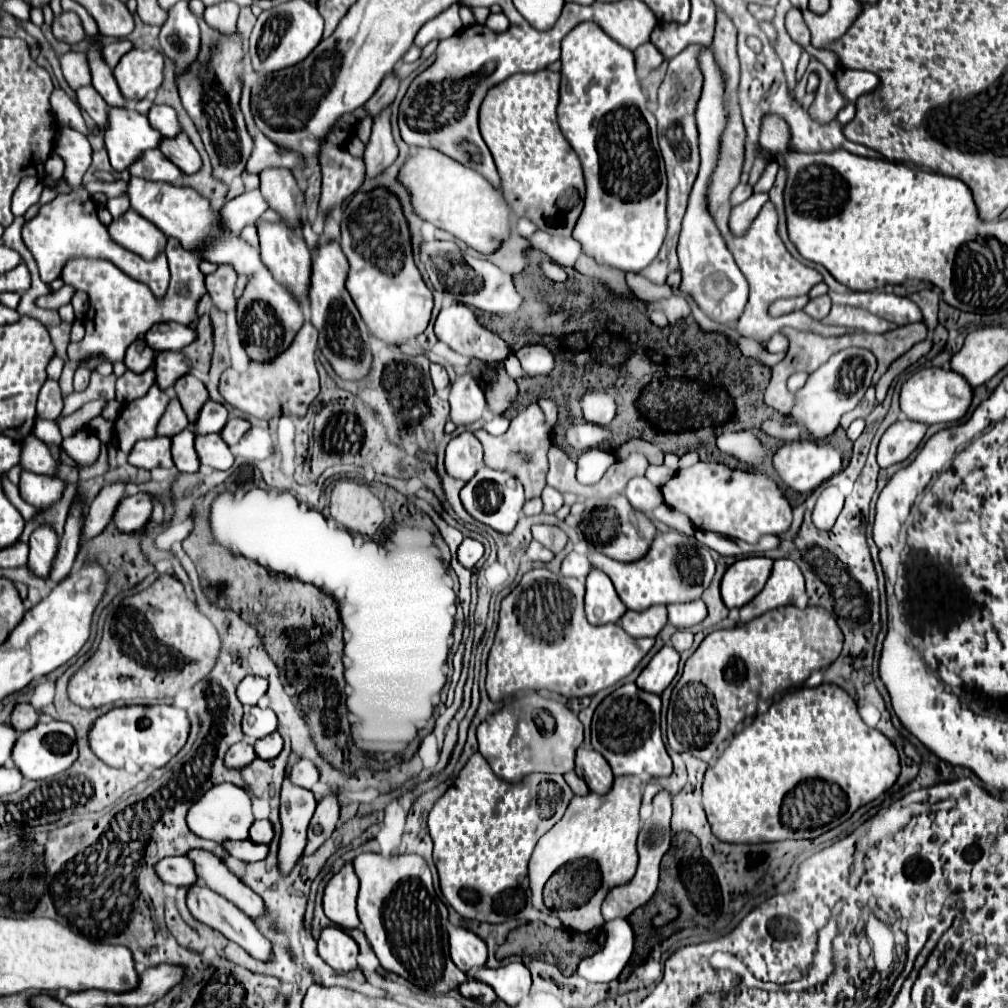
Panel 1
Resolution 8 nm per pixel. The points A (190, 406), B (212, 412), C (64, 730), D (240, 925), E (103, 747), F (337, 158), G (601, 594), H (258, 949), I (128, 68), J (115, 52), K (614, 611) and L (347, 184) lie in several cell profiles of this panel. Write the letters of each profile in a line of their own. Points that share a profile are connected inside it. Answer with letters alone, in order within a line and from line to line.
A
B
C
D H
E
F L
G K
I
J

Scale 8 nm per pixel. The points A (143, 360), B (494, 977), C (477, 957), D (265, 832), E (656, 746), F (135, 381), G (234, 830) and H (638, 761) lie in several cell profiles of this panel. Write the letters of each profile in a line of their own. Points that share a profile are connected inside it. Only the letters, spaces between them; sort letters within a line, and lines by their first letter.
A
B
C
D
E H
F
G

